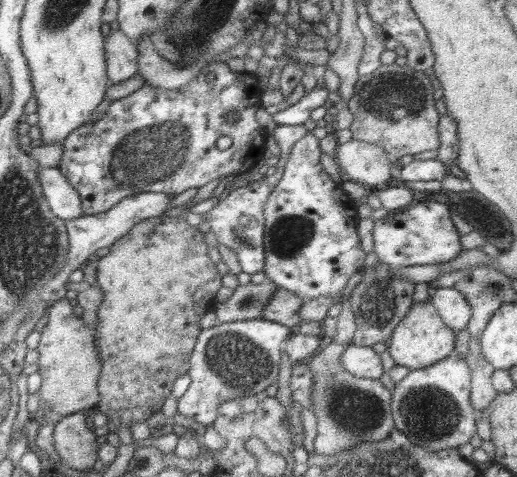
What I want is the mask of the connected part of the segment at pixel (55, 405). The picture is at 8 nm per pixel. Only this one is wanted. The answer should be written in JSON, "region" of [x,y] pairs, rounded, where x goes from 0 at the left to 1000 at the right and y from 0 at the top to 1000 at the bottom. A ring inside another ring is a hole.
{"region":[[[130,625],[106,631],[89,650],[95,673],[77,696],[74,782],[81,803],[74,826],[79,830],[75,860],[62,872],[75,891],[101,887],[110,891],[126,872],[145,864],[166,864],[188,855],[195,836],[188,801],[195,786],[195,751],[186,696],[168,688],[162,671],[141,654],[143,642]]]}

